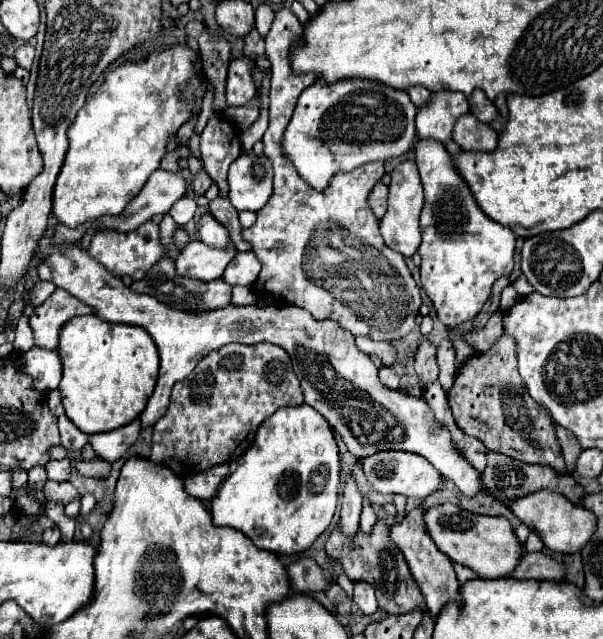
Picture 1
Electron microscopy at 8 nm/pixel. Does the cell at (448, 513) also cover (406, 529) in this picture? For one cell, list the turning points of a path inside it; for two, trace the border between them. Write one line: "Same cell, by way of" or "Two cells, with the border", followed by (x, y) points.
Two cells, with the border (426, 510), (425, 514), (423, 514), (423, 520), (427, 534), (431, 536), (437, 548), (454, 563)

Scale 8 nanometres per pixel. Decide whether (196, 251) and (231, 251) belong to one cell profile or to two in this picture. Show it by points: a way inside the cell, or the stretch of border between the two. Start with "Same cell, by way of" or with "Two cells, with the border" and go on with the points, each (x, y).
Same cell, by way of (198, 248), (211, 256)

